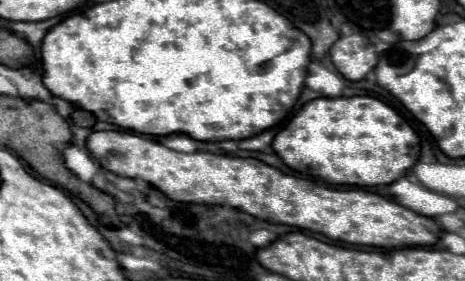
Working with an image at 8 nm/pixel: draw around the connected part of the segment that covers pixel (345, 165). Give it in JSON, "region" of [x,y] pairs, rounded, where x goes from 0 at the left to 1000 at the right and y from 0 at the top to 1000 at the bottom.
{"region":[[[757,342],[757,349],[680,349],[658,363],[649,391],[589,484],[585,527],[611,569],[615,591],[654,626],[680,626],[705,655],[830,662],[865,633],[895,584],[903,548],[903,498],[895,470],[882,456],[882,441],[813,349]]]}

